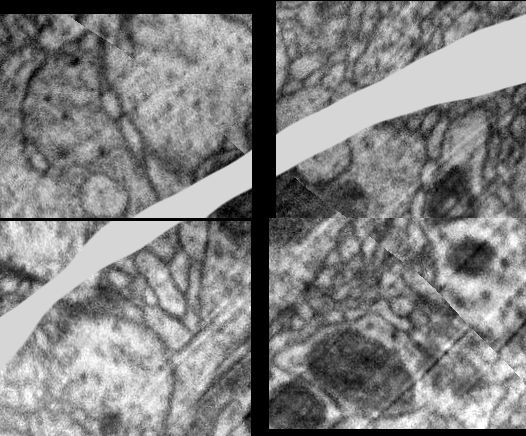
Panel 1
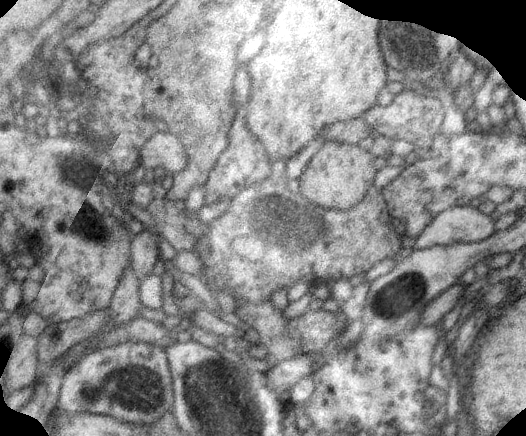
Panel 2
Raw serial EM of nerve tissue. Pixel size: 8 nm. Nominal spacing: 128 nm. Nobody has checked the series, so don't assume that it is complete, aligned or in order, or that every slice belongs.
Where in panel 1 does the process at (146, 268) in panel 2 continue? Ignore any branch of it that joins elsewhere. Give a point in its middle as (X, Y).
(154, 271)

